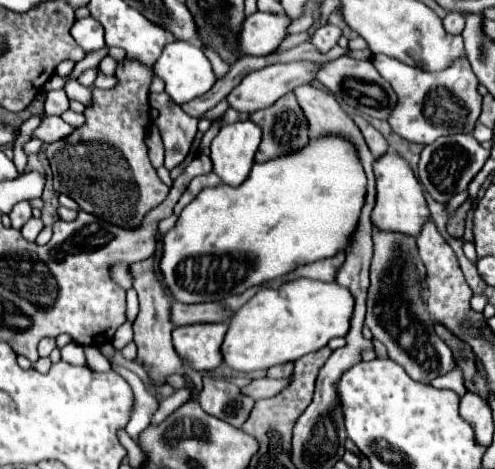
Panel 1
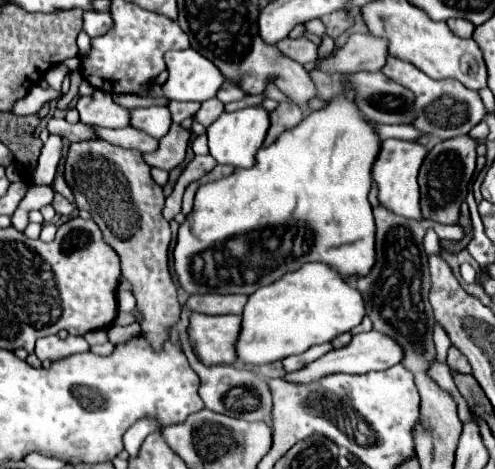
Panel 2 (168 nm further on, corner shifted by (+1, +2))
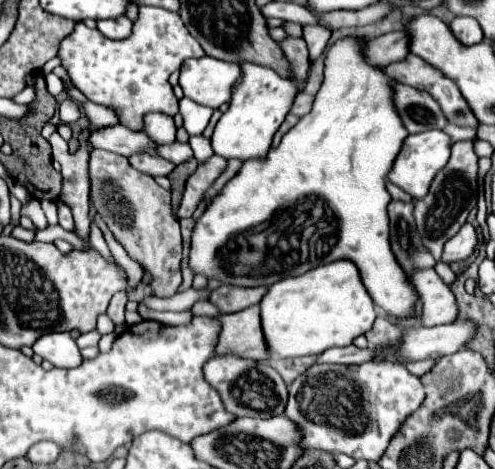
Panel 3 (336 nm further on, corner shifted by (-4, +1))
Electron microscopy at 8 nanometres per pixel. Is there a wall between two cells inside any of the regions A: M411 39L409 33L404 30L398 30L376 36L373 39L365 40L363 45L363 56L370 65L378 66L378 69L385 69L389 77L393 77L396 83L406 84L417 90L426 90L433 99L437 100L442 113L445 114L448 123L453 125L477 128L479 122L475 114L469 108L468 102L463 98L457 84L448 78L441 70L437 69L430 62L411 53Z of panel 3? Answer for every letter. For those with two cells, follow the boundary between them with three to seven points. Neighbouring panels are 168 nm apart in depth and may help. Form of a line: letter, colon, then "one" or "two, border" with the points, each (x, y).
A: two, border (410, 53), (399, 61), (393, 61), (383, 68)

